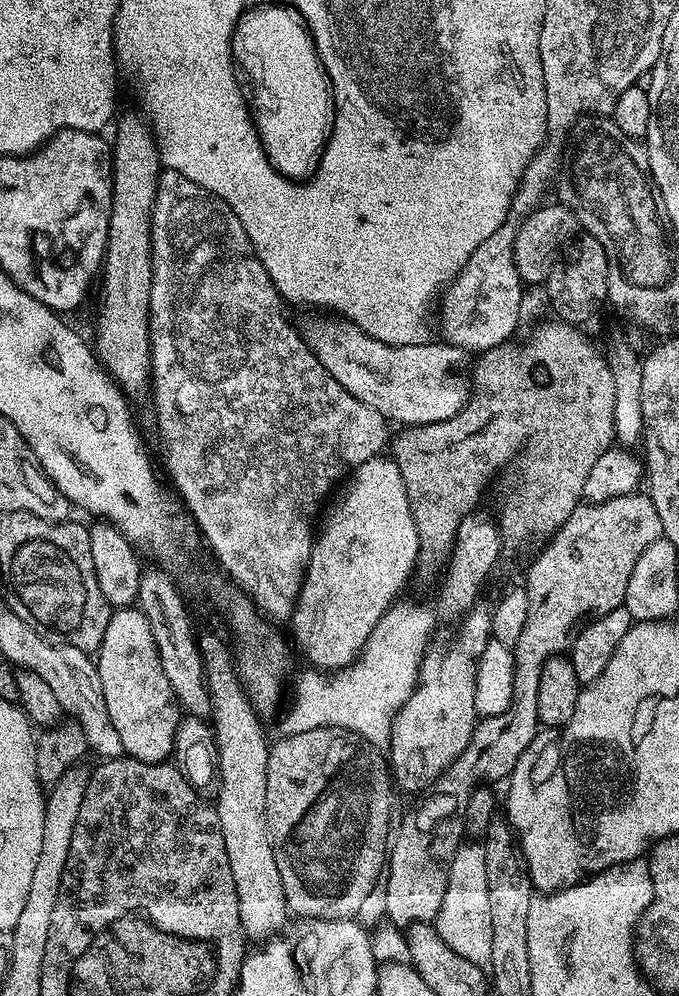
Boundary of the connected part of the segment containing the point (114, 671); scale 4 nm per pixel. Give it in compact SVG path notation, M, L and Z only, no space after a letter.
M117 607L113 611L94 661L102 678L102 694L110 722L114 722L116 736L122 742L125 753L133 760L151 764L167 761L173 755L176 727L182 719L182 712L172 694L170 682L166 682L166 674L162 674L162 662L158 662L158 650L154 646L154 634L150 634L150 622L146 622L139 607Z

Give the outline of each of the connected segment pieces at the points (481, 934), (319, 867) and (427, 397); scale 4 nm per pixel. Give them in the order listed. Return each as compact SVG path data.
M463 841L455 852L445 897L436 915L434 927L437 934L456 954L461 954L480 967L487 965L492 936L489 922L489 890L486 882L486 852L481 841Z
M315 728L314 730L302 730L302 734L285 736L277 739L268 749L268 765L266 766L266 822L268 823L268 833L272 839L272 849L274 850L274 862L278 862L278 874L282 874L282 890L284 891L284 900L288 904L289 913L305 912L308 918L323 918L326 920L350 920L359 917L359 912L363 910L364 903L372 896L372 891L377 891L378 885L382 880L382 873L386 868L386 857L390 851L390 830L388 827L392 824L392 792L394 793L394 781L390 771L390 765L386 759L385 753L374 747L370 742L366 742L358 734L354 734L345 728Z
M332 318L321 332L310 336L310 343L318 362L342 387L366 406L378 410L385 420L397 420L400 426L446 422L463 411L470 397L469 377L467 380L459 368L466 353L450 343L386 344L342 318Z

